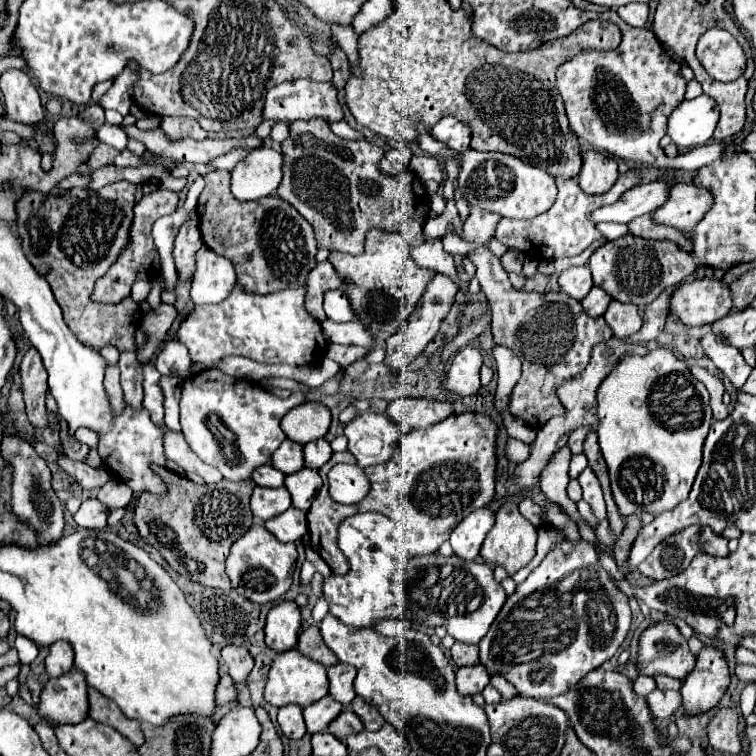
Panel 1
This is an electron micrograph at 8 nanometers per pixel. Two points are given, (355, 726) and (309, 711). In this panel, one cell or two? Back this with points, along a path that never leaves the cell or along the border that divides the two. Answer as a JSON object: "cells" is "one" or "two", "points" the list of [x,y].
{"cells":"two","points":[[327,731],[328,726],[332,723],[332,720],[335,720],[343,712],[344,708]]}

